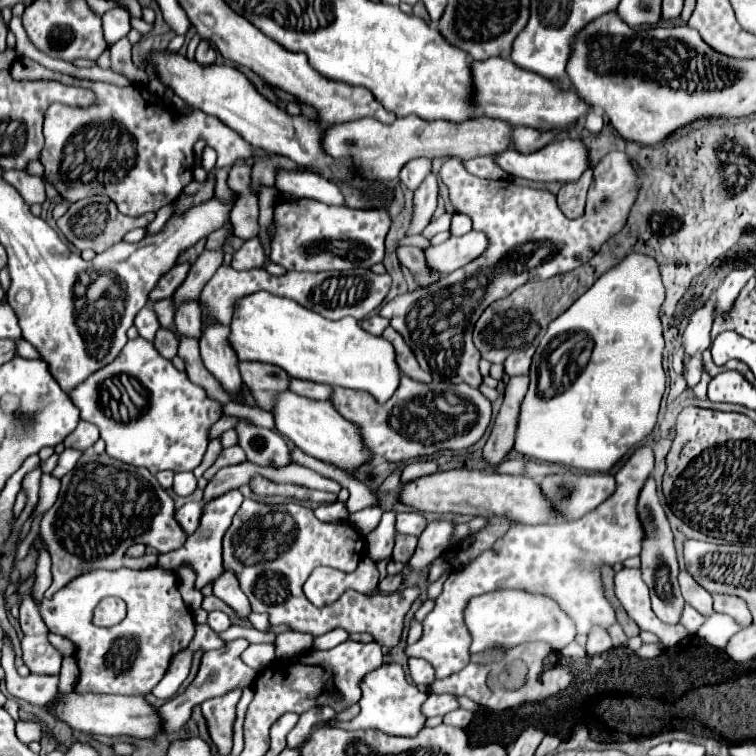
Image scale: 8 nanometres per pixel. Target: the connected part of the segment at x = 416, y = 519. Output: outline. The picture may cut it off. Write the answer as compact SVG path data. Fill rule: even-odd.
M413 511L413 513L399 513L395 529L397 529L397 533L419 537L421 531L425 529L425 525L427 525L427 519L421 513Z

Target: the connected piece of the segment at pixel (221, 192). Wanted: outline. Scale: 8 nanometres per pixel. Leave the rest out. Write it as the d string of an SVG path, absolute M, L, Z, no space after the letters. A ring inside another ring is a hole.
M221 169L221 171L217 171L217 173L219 173L219 181L217 181L217 187L215 187L217 197L219 197L219 199L223 199L223 203L233 201L231 197L235 197L235 193L229 189L229 185L227 185L227 181L225 181L225 171Z

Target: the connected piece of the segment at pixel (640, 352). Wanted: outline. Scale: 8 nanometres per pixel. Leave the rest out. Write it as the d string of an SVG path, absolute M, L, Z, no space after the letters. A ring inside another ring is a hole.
M631 253L627 255L617 267L613 267L611 271L603 273L589 291L585 291L563 315L559 315L557 319L553 319L549 323L549 329L545 333L545 337L541 339L537 351L535 351L535 359L531 363L531 371L529 371L529 389L527 395L521 403L519 409L519 421L517 421L517 435L515 435L515 451L535 459L535 461L543 461L543 463L561 463L565 467L573 467L573 469L581 469L581 471L593 471L593 473L609 473L635 445L639 445L647 435L651 435L651 431L655 429L657 423L657 415L659 415L659 403L665 391L665 373L661 367L661 353L663 353L663 335L661 335L661 321L659 321L659 307L665 299L665 291L663 291L663 283L661 283L661 275L659 275L659 267L655 263L655 259L647 259L645 255L639 253Z

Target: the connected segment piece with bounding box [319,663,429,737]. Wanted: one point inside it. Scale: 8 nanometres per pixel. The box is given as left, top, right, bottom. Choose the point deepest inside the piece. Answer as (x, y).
(389, 703)

